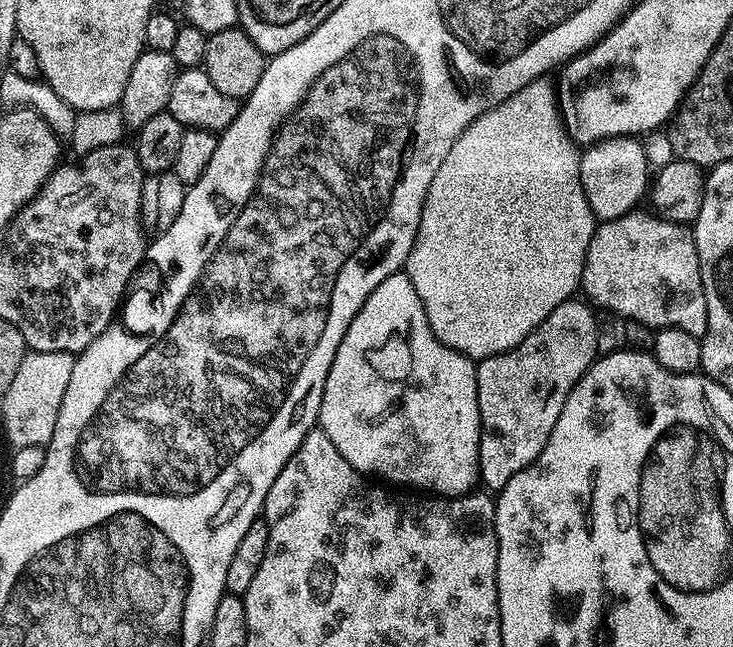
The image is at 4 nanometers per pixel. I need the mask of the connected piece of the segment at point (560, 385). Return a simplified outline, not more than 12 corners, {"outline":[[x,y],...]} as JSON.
{"outline":[[554,306],[477,363],[479,483],[542,454],[598,358],[598,316]]}

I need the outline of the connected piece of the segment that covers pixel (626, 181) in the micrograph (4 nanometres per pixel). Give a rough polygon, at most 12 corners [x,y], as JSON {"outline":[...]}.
{"outline":[[609,136],[580,154],[597,221],[622,218],[650,188],[635,136]]}

